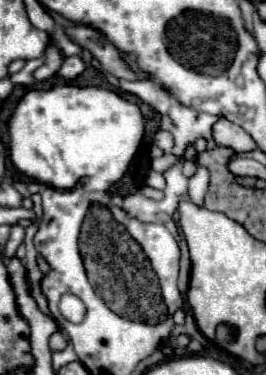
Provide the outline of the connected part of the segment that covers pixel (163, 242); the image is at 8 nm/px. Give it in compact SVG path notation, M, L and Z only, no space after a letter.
M117 217L121 225L129 231L129 235L143 247L151 267L155 269L163 293L163 301L167 305L167 313L173 315L183 307L183 297L177 289L177 273L179 273L179 245L175 237L159 223L141 223L129 217Z

